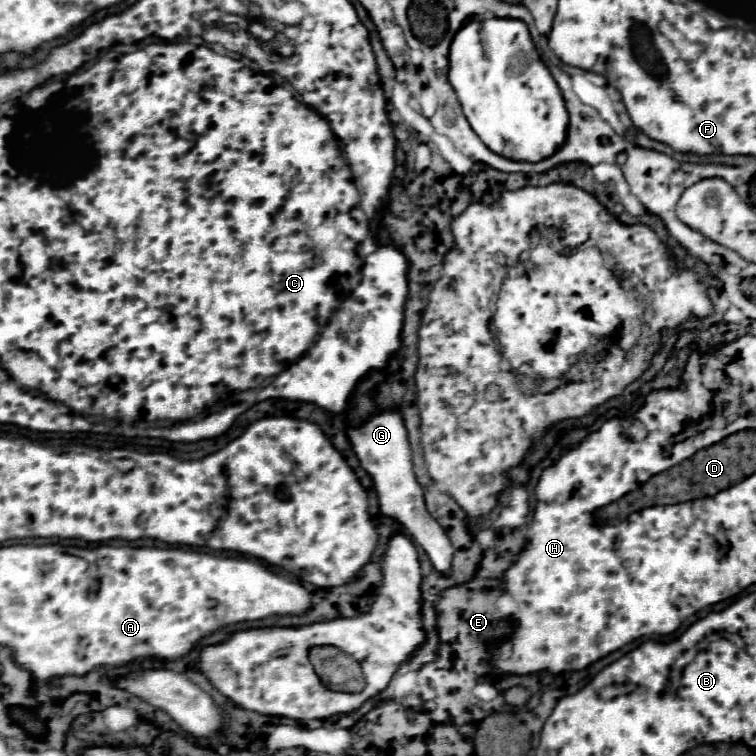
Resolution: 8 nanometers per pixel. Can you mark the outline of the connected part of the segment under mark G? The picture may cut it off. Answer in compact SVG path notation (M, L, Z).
M397 408L371 414L361 426L349 428L347 436L351 440L353 452L361 462L361 468L373 478L381 512L405 528L405 532L413 538L413 542L427 552L437 572L441 572L443 576L449 576L455 550L445 530L425 508L423 490L413 472L413 452L407 438L407 428L403 424L403 414Z

